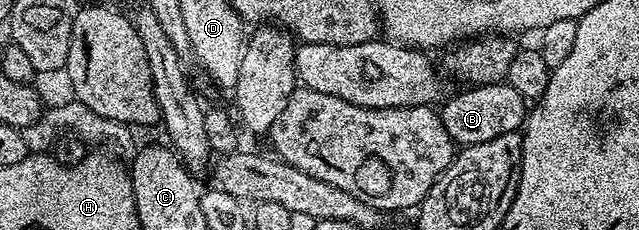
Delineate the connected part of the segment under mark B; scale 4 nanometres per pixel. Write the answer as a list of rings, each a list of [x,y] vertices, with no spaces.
[[[504,82],[467,86],[462,90],[464,92],[457,93],[451,101],[448,99],[441,108],[445,130],[449,130],[449,138],[455,141],[456,145],[466,146],[477,142],[489,142],[489,138],[518,132],[524,127],[529,115],[529,104],[521,94],[517,94],[517,90],[513,90],[513,86]]]

